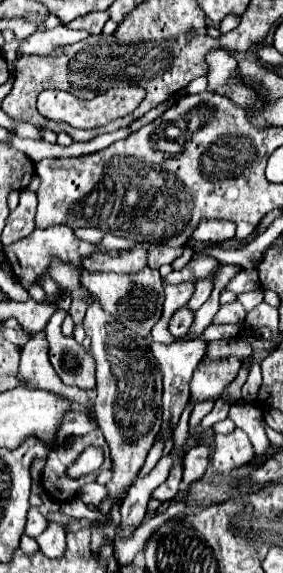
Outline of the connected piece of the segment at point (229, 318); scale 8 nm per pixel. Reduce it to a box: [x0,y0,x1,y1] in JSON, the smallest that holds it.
[213,300,247,324]

